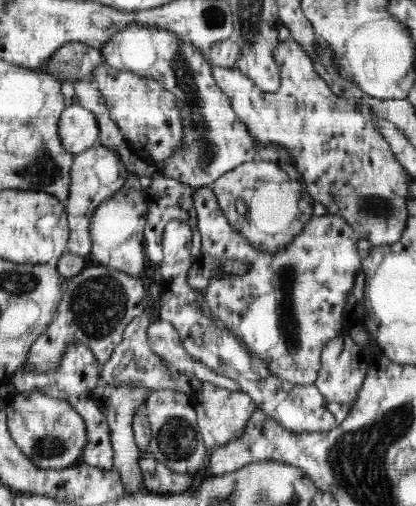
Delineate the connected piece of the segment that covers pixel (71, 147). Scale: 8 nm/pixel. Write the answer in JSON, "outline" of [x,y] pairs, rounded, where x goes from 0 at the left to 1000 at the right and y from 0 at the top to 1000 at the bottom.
{"outline":[[[188,204],[171,206],[142,233],[139,269],[149,289],[180,308],[233,285],[238,249],[219,219]]]}

